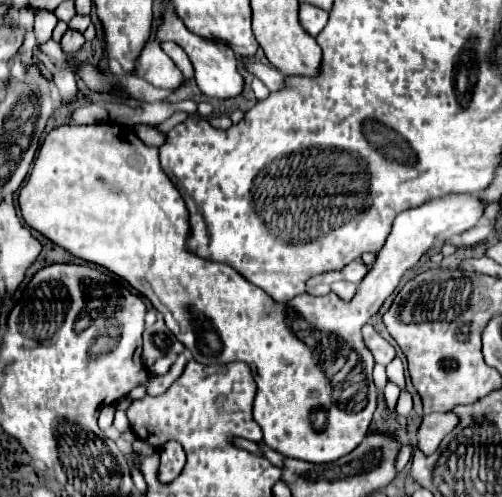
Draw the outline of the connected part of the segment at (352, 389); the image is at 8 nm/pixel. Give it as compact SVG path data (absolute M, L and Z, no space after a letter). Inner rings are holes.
M100 122L96 125L62 125L52 129L36 155L28 181L20 189L18 207L28 227L36 229L74 257L106 267L148 297L150 303L164 315L166 327L192 351L196 361L208 365L212 365L212 361L246 361L258 385L254 419L264 431L264 441L284 457L308 463L336 461L354 451L354 447L360 445L368 433L368 425L376 411L378 391L372 383L374 359L364 347L360 335L362 325L378 313L386 297L396 289L400 277L418 263L436 239L446 241L466 229L472 229L484 211L484 205L476 195L446 195L402 211L394 219L384 247L378 251L376 261L368 269L368 275L358 283L358 289L350 301L330 291L322 297L304 293L280 303L260 287L240 277L232 267L200 259L186 251L184 239L188 235L188 211L184 199L170 179L164 177L158 163L158 149L142 143L130 128ZM300 331L310 331L312 335L322 335L324 339L318 347L308 345L304 339L296 339ZM324 363L334 363L334 377L324 371Z

